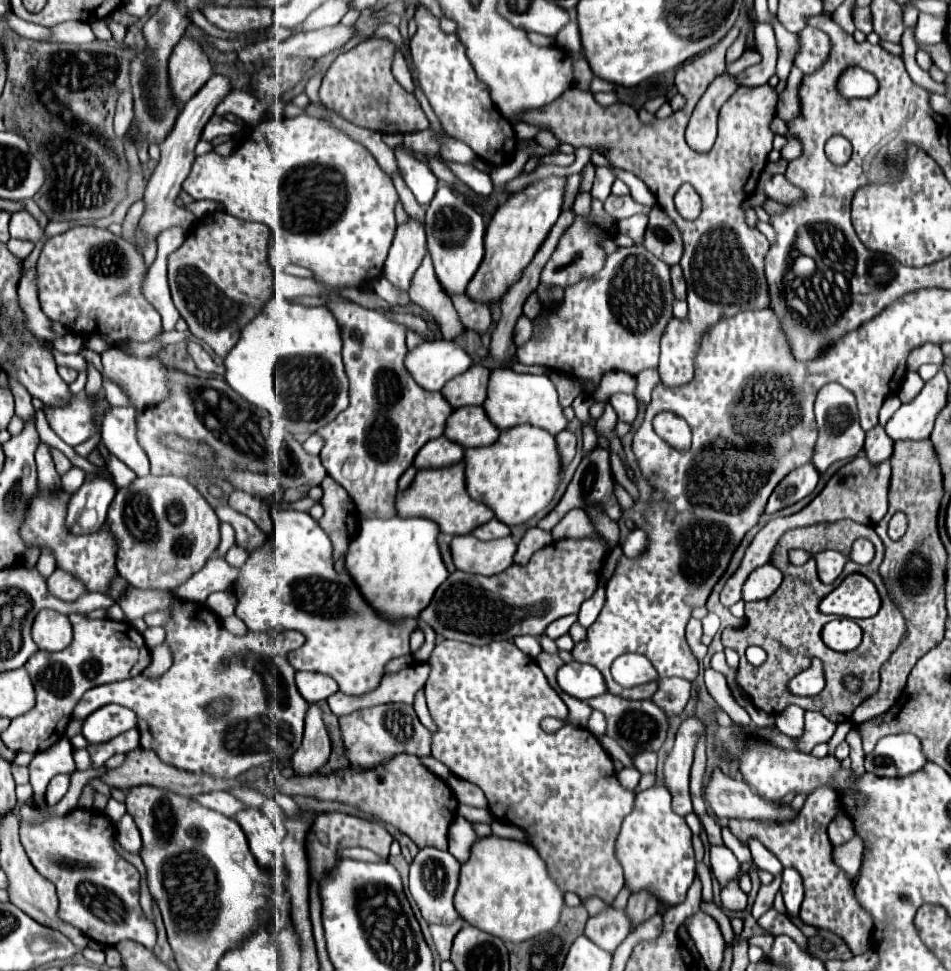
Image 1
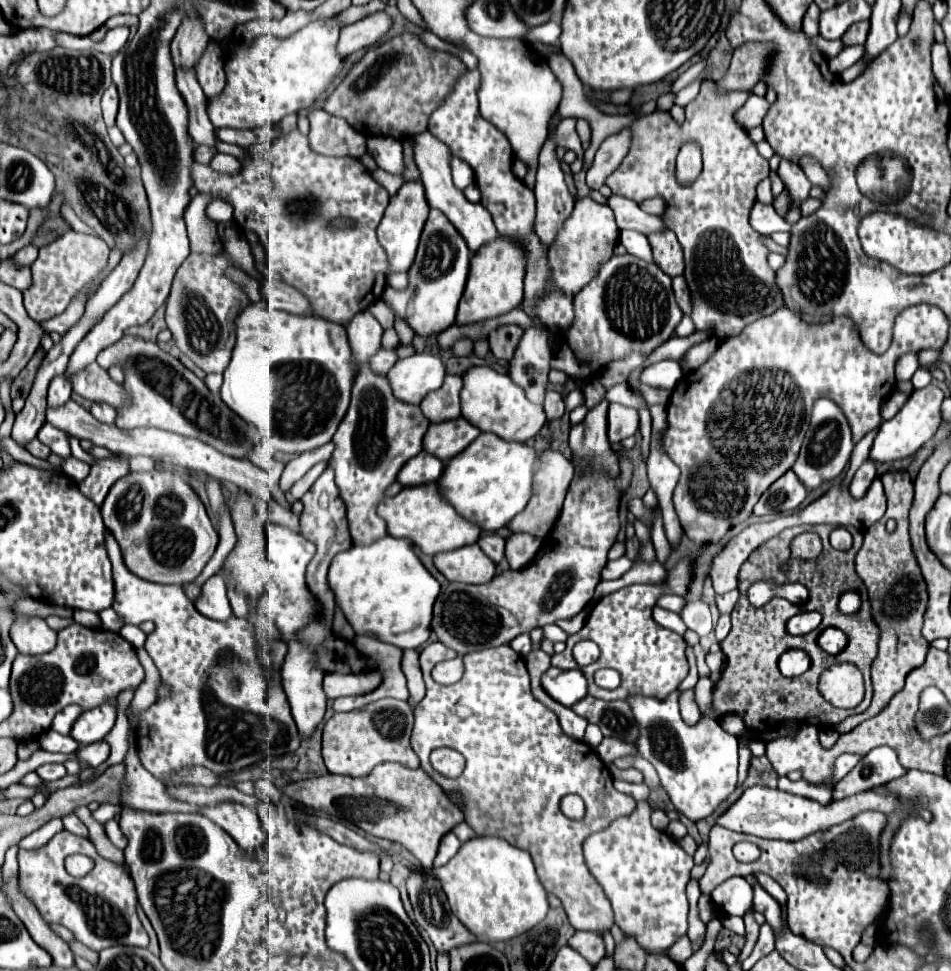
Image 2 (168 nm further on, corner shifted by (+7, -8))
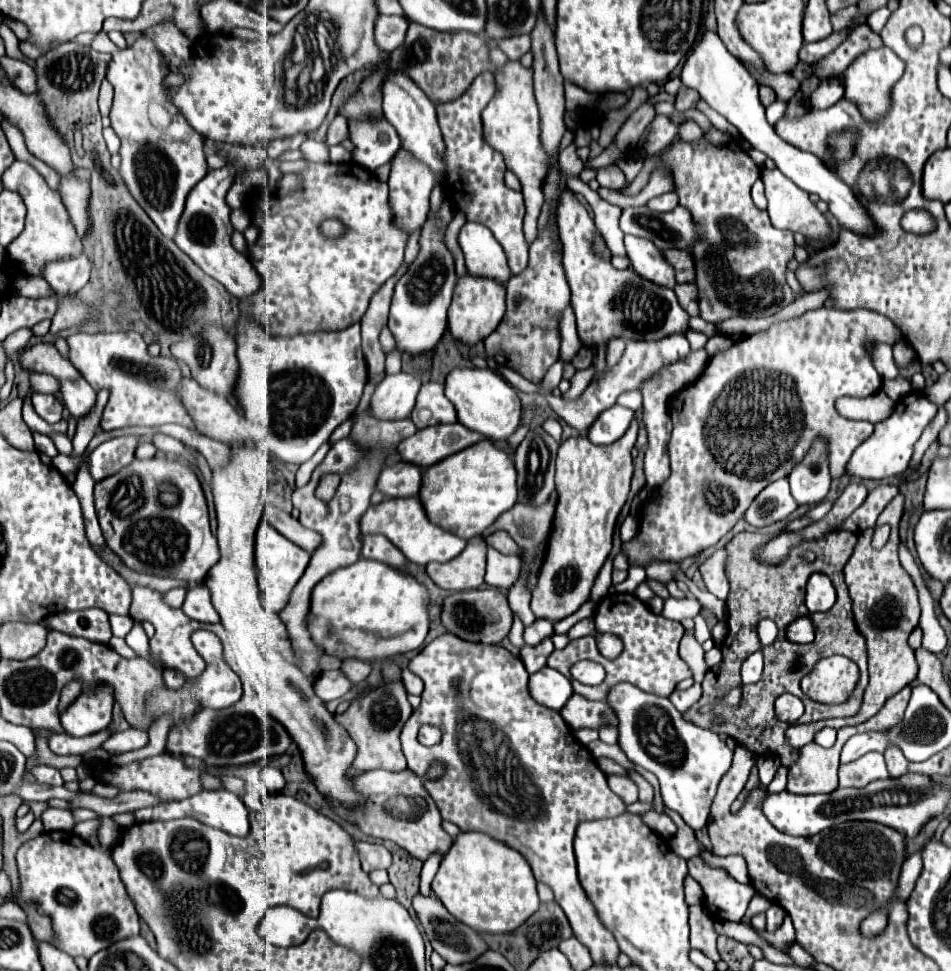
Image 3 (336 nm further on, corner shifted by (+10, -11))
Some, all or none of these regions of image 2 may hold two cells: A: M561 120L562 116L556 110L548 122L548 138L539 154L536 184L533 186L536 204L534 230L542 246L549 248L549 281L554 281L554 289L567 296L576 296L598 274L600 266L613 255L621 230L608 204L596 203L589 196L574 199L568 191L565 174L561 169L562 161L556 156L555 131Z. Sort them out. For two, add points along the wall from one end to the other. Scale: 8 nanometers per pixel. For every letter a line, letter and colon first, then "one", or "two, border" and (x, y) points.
A: two, border (577, 199), (567, 219), (556, 234), (556, 240), (549, 248)

